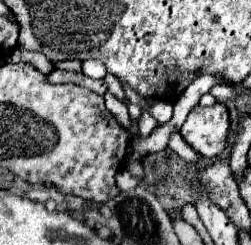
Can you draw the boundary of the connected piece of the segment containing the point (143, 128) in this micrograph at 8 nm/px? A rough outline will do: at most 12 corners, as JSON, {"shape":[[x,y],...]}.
{"shape":[[144,109],[140,117],[140,135],[148,137],[156,119]]}

